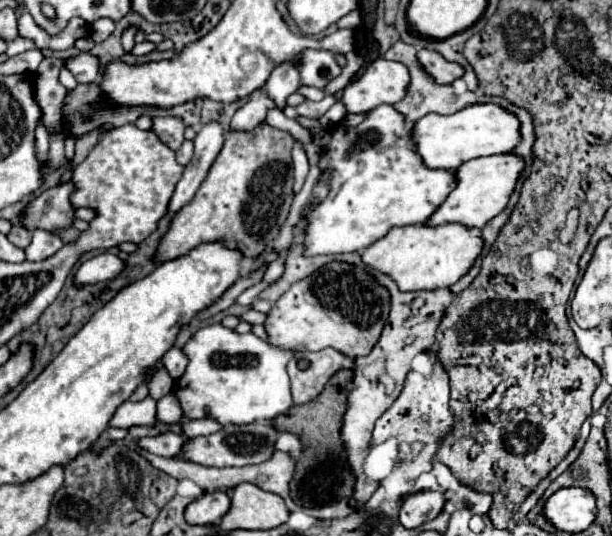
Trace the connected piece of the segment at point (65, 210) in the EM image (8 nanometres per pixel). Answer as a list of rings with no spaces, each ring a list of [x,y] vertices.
[[[72,182],[46,190],[26,208],[26,214],[22,218],[24,226],[28,230],[56,230],[70,226],[74,220],[74,208],[70,206],[70,190],[74,190]]]

